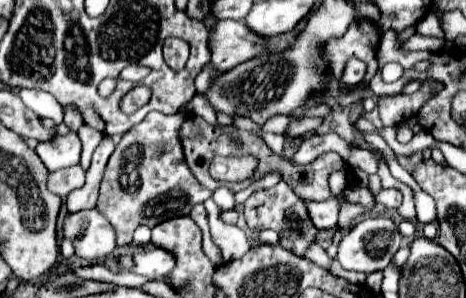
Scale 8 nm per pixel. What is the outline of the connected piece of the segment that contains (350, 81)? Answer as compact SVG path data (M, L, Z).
M348 62L344 72L342 72L342 82L348 84L348 86L354 86L354 84L360 84L362 78L366 74L366 66L364 62Z

